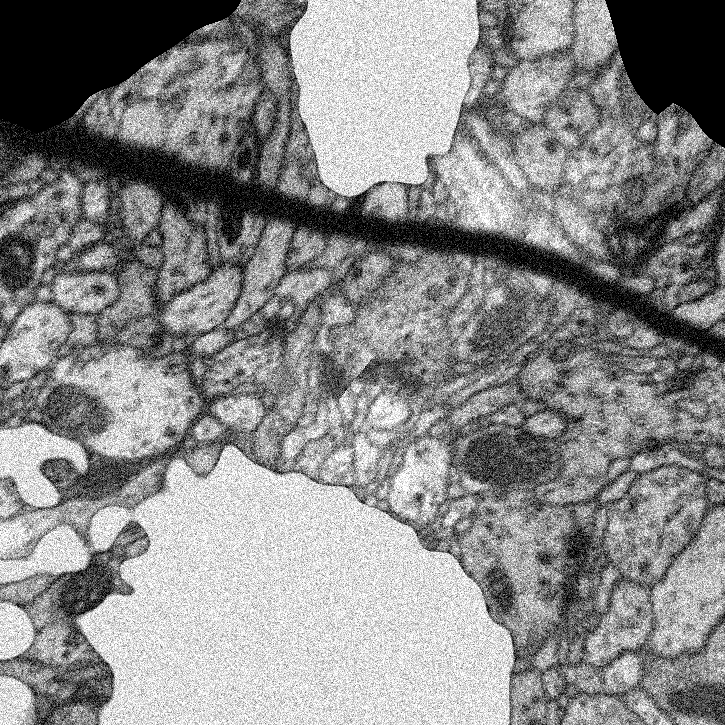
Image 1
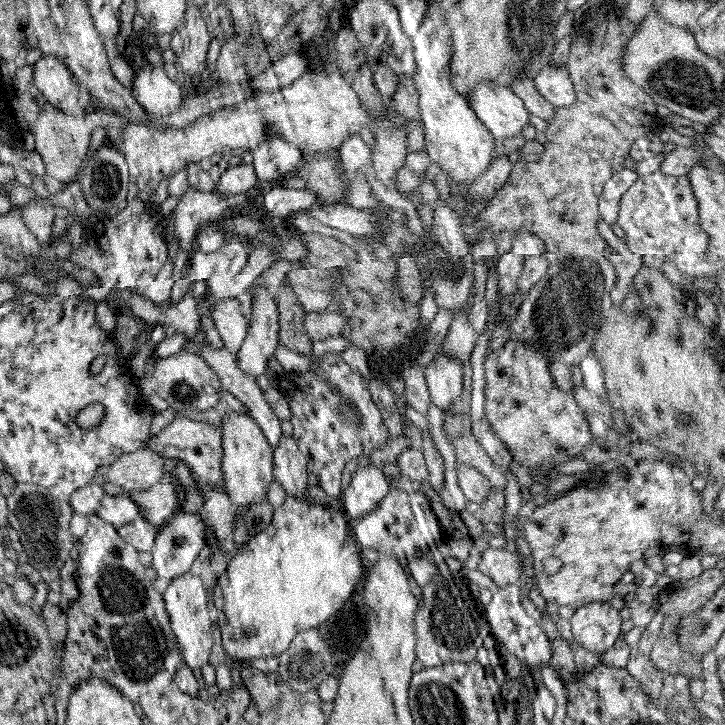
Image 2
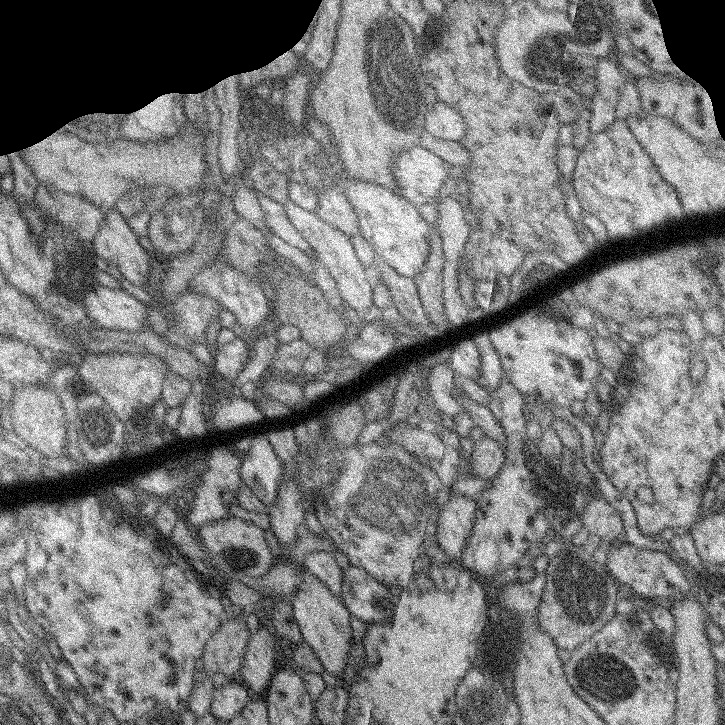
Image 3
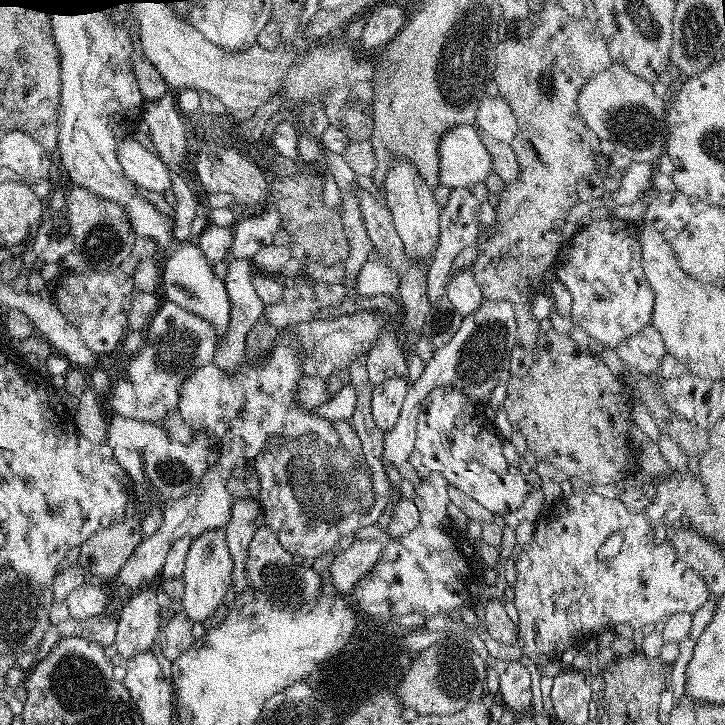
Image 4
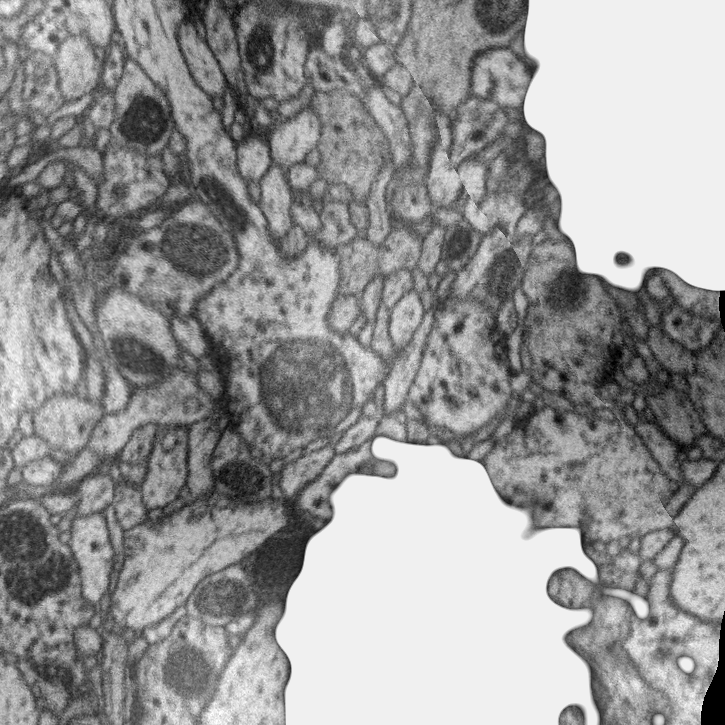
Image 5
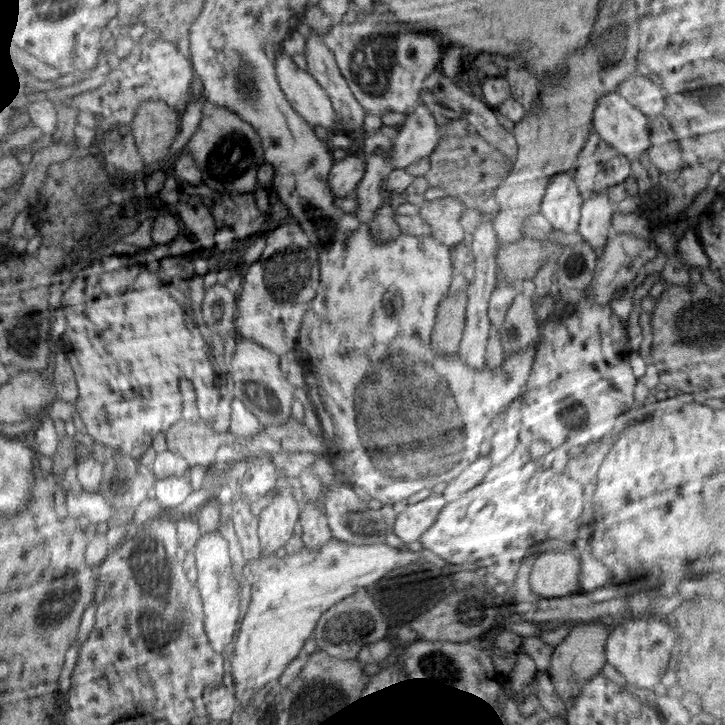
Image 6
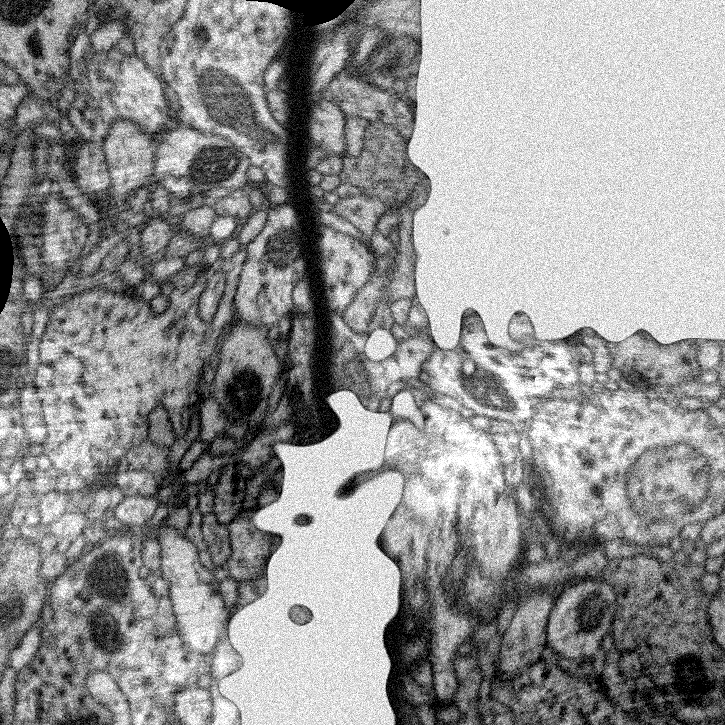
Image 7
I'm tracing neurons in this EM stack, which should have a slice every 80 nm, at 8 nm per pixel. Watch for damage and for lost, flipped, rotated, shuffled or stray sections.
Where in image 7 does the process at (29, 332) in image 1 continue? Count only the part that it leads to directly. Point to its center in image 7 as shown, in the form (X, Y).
(198, 602)

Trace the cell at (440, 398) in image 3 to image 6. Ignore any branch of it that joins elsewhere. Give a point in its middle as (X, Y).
(520, 326)

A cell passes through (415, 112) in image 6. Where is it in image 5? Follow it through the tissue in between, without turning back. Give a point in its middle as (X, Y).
(290, 142)

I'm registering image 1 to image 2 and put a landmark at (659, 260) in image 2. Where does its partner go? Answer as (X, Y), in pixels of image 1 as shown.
(597, 516)

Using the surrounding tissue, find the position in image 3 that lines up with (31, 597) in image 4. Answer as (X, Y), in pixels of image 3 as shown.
(177, 724)

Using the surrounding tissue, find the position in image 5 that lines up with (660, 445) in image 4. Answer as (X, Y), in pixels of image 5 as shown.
(646, 355)

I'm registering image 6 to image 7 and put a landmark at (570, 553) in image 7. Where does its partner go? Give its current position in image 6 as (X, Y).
(634, 593)

